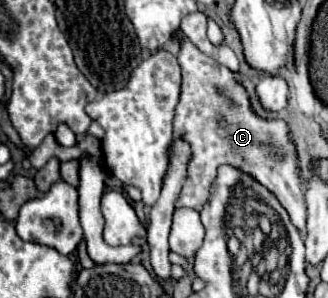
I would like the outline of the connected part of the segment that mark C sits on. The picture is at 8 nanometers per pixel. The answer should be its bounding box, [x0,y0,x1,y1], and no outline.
[173,30,307,238]

